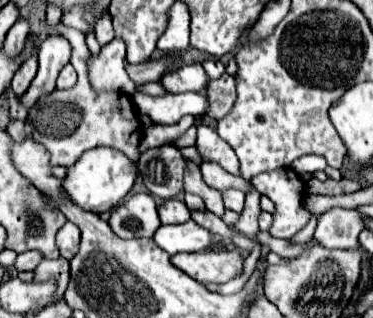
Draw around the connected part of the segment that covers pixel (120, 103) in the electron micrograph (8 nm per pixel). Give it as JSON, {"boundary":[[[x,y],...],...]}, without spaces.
{"boundary":[[[61,23],[55,27],[57,33],[61,33],[69,43],[71,43],[71,65],[75,67],[77,75],[79,75],[79,81],[75,87],[71,89],[55,89],[53,93],[45,95],[41,101],[37,101],[31,109],[29,109],[29,125],[33,127],[31,129],[31,137],[35,143],[41,143],[49,155],[51,155],[51,165],[63,165],[63,167],[71,167],[87,149],[95,149],[95,147],[113,147],[121,153],[125,153],[131,161],[137,163],[139,159],[139,153],[137,153],[137,145],[141,141],[141,125],[139,125],[139,117],[133,109],[133,101],[129,95],[125,93],[97,93],[91,89],[89,85],[89,77],[87,77],[87,57],[91,55],[87,45],[85,45],[85,35],[77,29],[69,29],[69,27],[63,27]]]}

